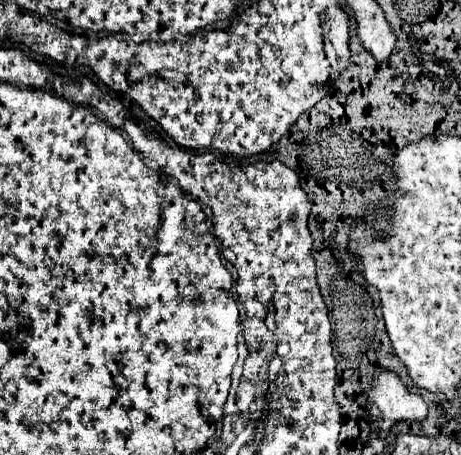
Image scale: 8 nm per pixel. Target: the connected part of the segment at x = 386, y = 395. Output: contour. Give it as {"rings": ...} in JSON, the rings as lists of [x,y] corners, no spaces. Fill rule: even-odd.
{"rings":[[[378,371],[368,391],[368,399],[374,407],[380,407],[378,437],[386,439],[390,429],[398,421],[424,421],[428,405],[420,395],[406,389],[400,377],[392,371]]]}

